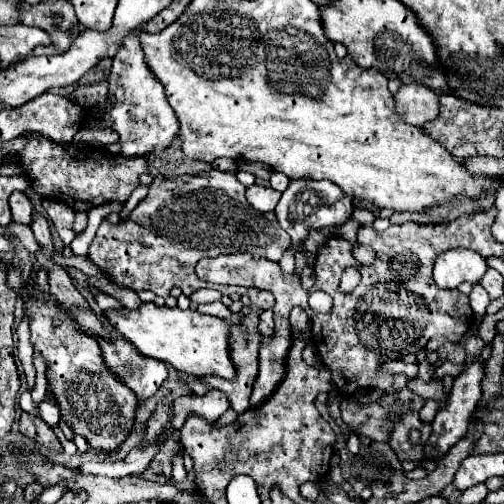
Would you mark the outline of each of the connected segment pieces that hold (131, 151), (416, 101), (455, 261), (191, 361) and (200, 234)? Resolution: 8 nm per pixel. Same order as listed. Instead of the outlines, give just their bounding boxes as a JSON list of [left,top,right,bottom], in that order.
[[99,32,179,156],[395,84,439,126],[433,248,487,288],[105,302,237,380],[89,170,291,298]]

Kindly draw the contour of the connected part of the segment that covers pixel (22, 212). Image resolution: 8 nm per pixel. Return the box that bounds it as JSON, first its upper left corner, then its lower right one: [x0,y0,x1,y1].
[9,190,33,224]

